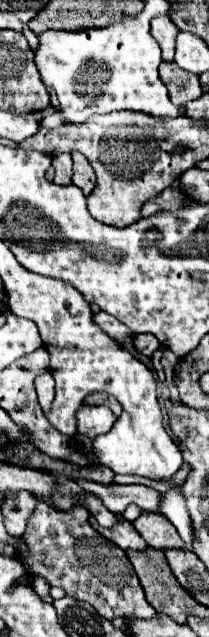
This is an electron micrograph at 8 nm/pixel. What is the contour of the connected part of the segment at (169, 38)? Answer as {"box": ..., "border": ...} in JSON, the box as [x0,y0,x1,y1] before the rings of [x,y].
{"box":[151,16,179,62],"border":[[[157,16],[151,20],[151,34],[159,42],[163,50],[163,60],[173,62],[173,52],[175,52],[175,38],[179,34],[179,28],[165,16]]]}

